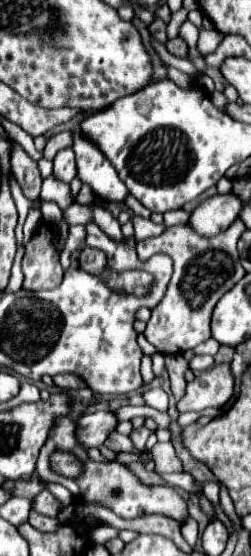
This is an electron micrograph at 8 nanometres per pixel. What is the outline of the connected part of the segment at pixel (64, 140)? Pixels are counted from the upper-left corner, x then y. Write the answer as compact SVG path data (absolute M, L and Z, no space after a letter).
M64 131L64 133L56 133L48 139L46 147L44 147L44 157L46 159L54 159L56 151L60 151L60 147L68 147L72 145L72 137L70 137L70 131Z

